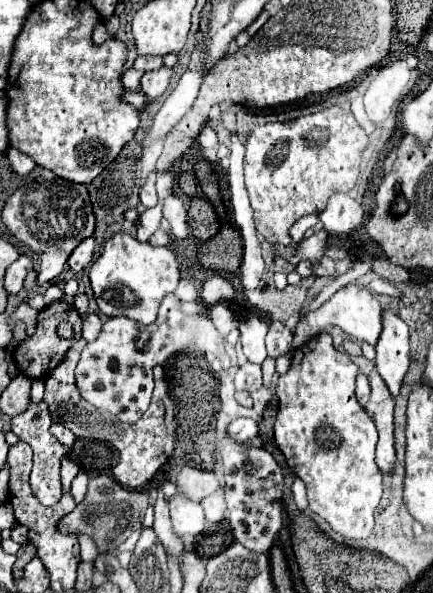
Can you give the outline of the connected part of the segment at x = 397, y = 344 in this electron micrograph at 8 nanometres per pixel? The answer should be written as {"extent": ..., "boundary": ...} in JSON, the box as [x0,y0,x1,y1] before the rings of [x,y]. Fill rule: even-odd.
{"extent":[377,307,409,397],"boundary":[[[383,307],[383,329],[377,341],[377,371],[393,397],[399,395],[401,381],[409,369],[409,331],[407,325]]]}

